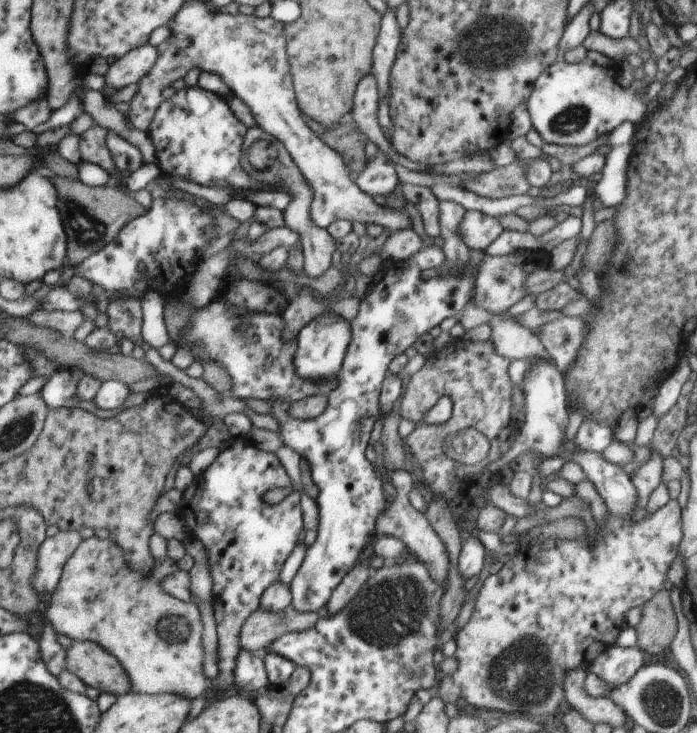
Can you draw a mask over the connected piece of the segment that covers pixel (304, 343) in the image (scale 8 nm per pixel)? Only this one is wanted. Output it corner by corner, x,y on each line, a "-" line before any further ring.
326,310
312,319
298,334
300,350
295,356
295,373
313,381
325,381
326,377
330,378
339,374
352,340
351,324
332,310

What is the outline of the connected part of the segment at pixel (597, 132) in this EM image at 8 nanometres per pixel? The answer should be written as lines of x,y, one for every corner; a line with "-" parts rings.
587,51
585,59
577,63
558,60
537,78
534,92
526,102
532,128
546,143
577,147
590,145
602,134
609,135
624,120
639,122
645,116
648,104
661,100
665,84
656,80
651,87
645,88
642,81
636,79
624,87
618,84
616,74
616,60
598,51

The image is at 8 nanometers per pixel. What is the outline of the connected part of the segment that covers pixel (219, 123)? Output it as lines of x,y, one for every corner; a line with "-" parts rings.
198,85
177,90
172,98
163,99
148,134
155,146
155,163
164,175
181,176
202,186
277,190
261,185
240,166
246,126
234,118
221,96

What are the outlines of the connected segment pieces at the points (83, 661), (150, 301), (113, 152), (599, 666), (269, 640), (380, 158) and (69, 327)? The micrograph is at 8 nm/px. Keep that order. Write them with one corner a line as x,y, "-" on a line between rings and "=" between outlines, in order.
75,640
69,649
69,669
102,693
124,696
132,690
124,666
96,641
=
159,289
144,292
141,301
143,323
141,326
142,339
148,346
156,349
170,341
163,317
163,296
=
114,131
107,132
107,147
111,164
119,173
132,174
145,163
140,150
=
638,644
632,647
612,646
596,658
590,672
603,676
611,686
611,695
617,686
628,682
631,676
647,661
648,654
=
292,604
280,612
255,610
241,630
240,651
246,649
264,657
277,638
286,633
308,630
319,617
316,611
299,611
=
372,147
369,151
367,165
359,173
351,173
355,183
366,194
372,196
386,196
399,184
399,176
393,169
390,160
383,152
=
42,309
32,313
28,316
29,320
36,322
40,327
48,327
63,332
69,339
71,339
76,330
84,324
85,314
80,311
59,311

